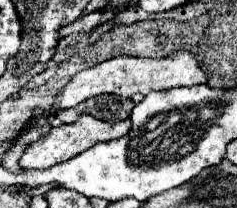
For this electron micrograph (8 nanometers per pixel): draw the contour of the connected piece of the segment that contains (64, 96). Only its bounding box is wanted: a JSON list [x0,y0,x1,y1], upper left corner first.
[55,51,205,111]

